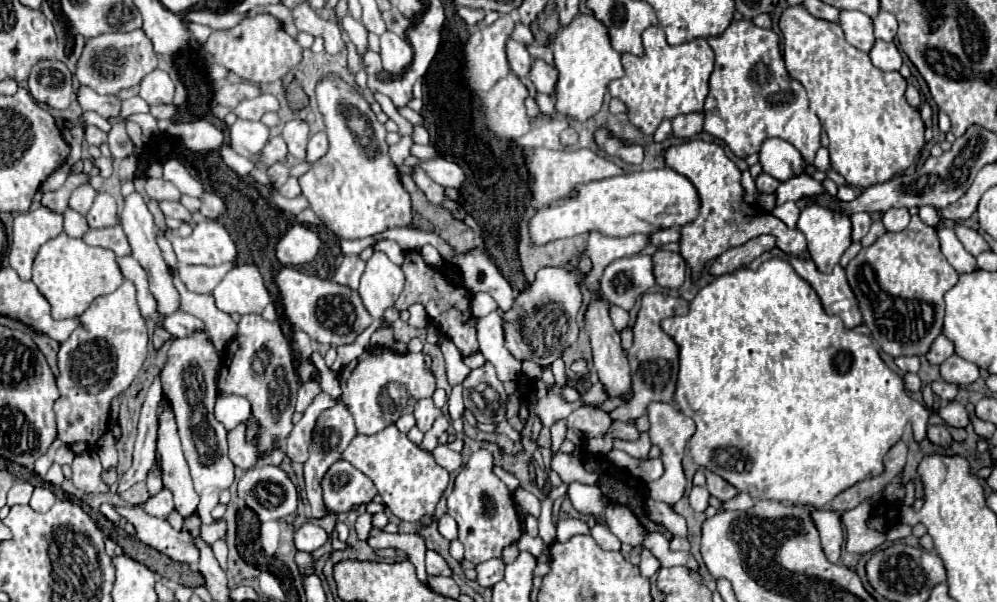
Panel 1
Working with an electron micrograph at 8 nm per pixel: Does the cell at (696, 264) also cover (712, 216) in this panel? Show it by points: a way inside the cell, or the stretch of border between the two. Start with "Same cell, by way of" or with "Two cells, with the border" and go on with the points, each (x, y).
Same cell, by way of (710, 254), (718, 241), (712, 235)

